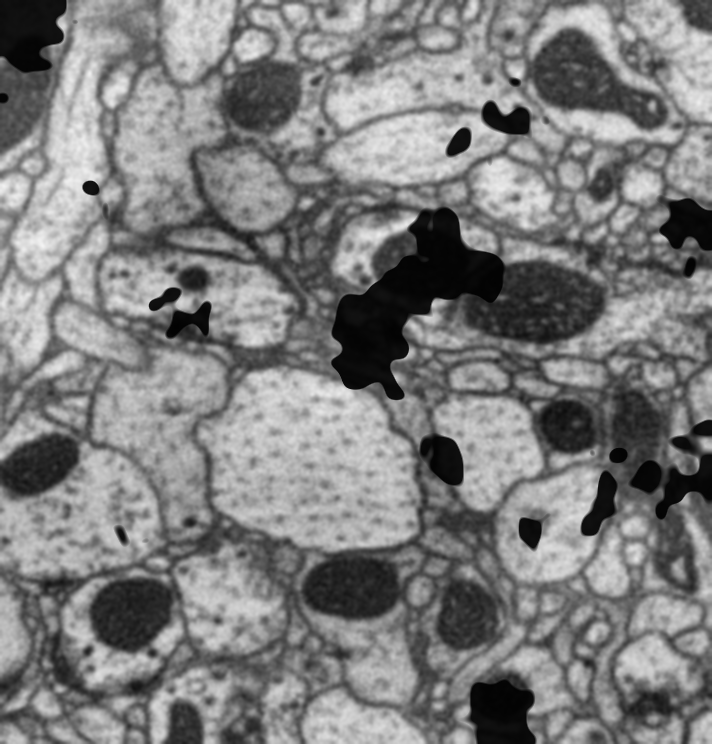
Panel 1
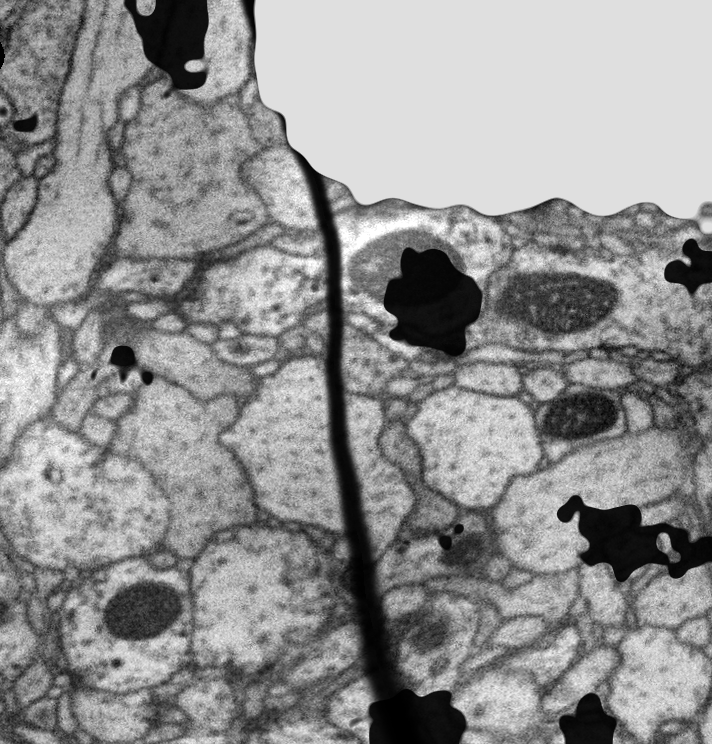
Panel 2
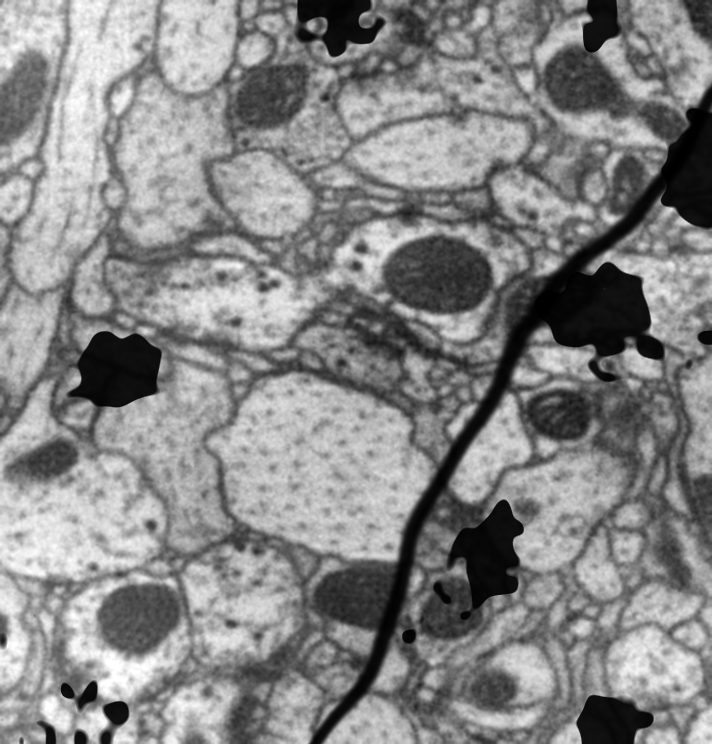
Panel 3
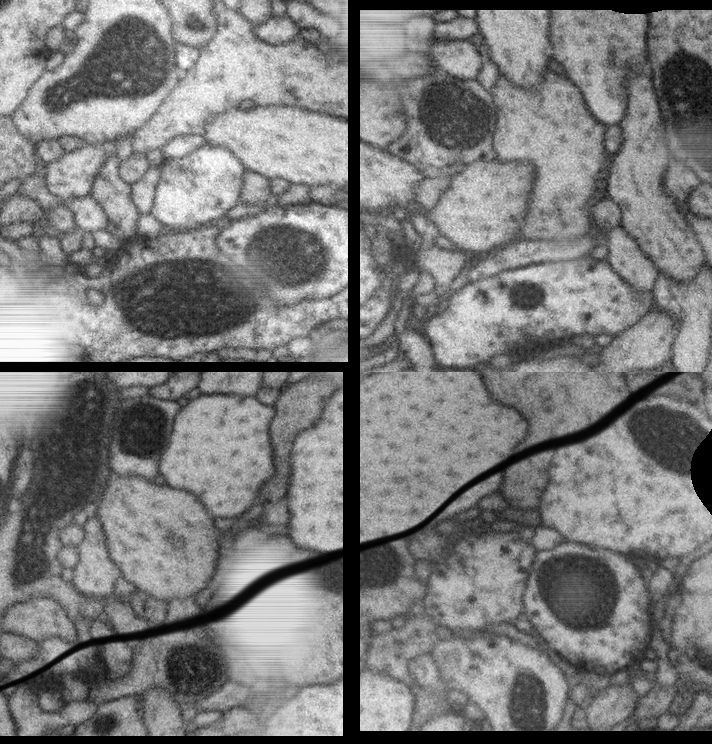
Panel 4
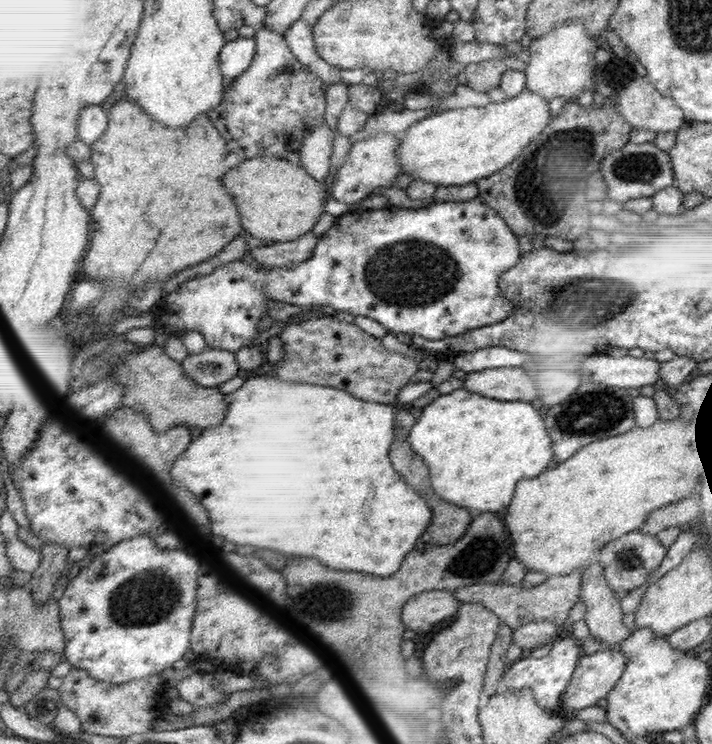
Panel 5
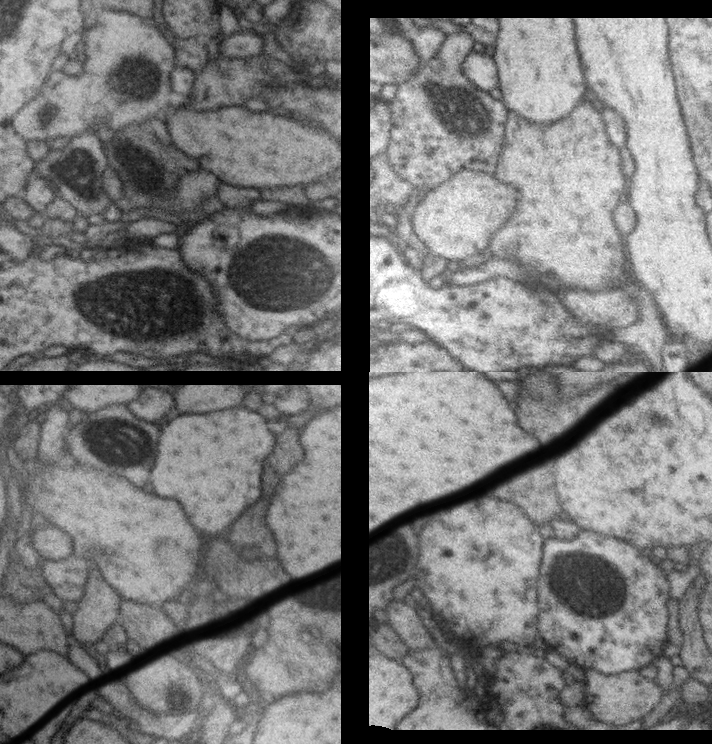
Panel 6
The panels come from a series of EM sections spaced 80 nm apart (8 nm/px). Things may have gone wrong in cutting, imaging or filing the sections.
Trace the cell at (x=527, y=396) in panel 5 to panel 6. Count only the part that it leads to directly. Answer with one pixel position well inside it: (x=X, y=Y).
(x=213, y=394)

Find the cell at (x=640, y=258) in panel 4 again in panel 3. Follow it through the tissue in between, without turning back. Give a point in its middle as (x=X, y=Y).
(x=90, y=292)

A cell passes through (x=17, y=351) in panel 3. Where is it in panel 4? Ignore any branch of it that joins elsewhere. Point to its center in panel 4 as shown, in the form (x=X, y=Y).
(x=691, y=304)

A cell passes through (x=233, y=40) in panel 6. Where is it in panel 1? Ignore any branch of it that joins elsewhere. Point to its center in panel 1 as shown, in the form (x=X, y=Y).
(x=433, y=38)

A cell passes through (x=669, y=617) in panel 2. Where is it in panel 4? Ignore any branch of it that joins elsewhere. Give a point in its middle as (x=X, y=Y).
(x=41, y=617)

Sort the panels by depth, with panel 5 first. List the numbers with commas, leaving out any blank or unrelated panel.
5, 2, 6, 3, 1, 4

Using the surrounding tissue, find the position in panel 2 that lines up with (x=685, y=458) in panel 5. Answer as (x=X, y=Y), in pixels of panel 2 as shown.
(x=681, y=457)

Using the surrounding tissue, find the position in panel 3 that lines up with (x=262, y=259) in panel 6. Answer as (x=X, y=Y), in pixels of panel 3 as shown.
(x=456, y=262)

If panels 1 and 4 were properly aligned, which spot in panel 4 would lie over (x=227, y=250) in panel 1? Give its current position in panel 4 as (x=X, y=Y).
(x=492, y=268)

